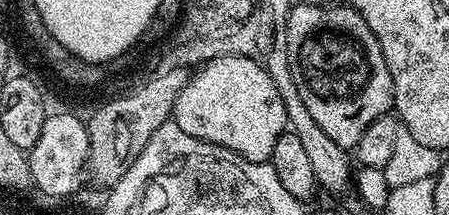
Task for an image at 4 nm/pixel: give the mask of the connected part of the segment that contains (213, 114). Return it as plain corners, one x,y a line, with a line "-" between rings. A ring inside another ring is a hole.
240,55
211,56
208,61
176,95
172,119
180,131
196,139
223,145
249,161
269,162
276,139
287,132
288,126
284,99
280,99
280,91
272,83
265,64

